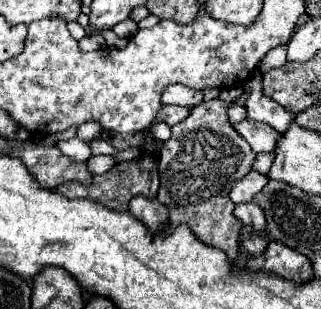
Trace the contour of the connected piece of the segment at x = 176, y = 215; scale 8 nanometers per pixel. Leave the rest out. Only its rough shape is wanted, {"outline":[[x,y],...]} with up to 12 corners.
{"outline":[[212,99],[172,127],[158,157],[168,225],[238,257],[228,193],[250,145]]}

